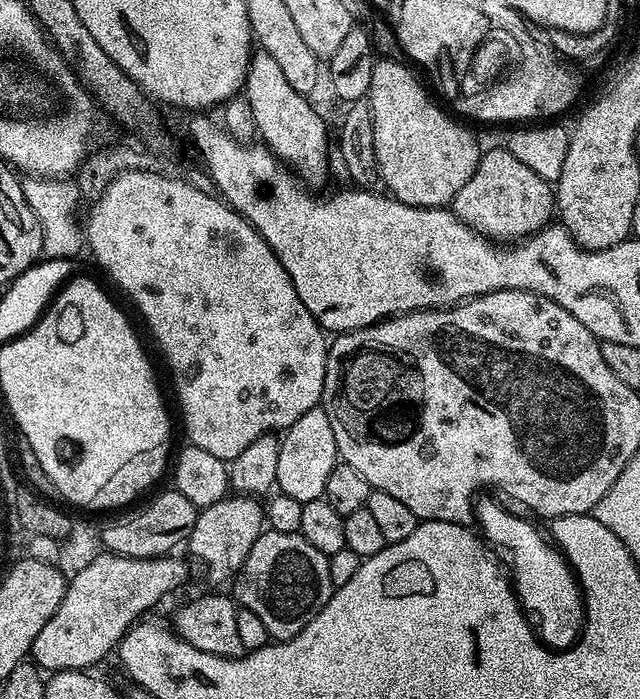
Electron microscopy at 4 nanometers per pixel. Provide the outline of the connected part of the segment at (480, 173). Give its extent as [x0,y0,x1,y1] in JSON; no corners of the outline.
[450,146,557,242]

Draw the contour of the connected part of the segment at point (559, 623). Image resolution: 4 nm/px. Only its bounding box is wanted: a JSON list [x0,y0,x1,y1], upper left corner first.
[475,497,586,650]

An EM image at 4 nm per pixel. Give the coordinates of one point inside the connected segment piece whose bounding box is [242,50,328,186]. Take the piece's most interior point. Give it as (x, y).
(287, 122)

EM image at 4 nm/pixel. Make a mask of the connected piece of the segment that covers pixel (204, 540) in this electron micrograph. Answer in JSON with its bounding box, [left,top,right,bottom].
[186,494,266,584]

